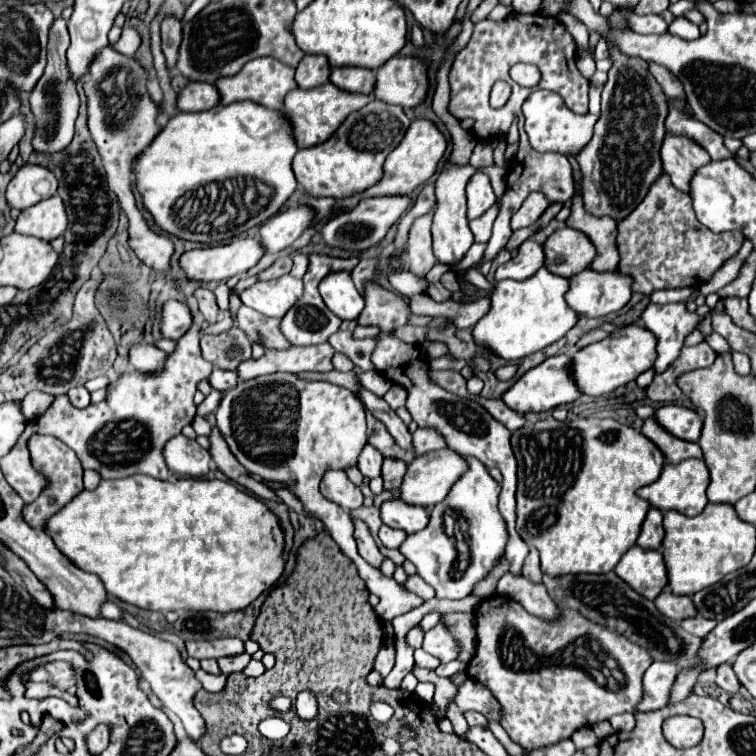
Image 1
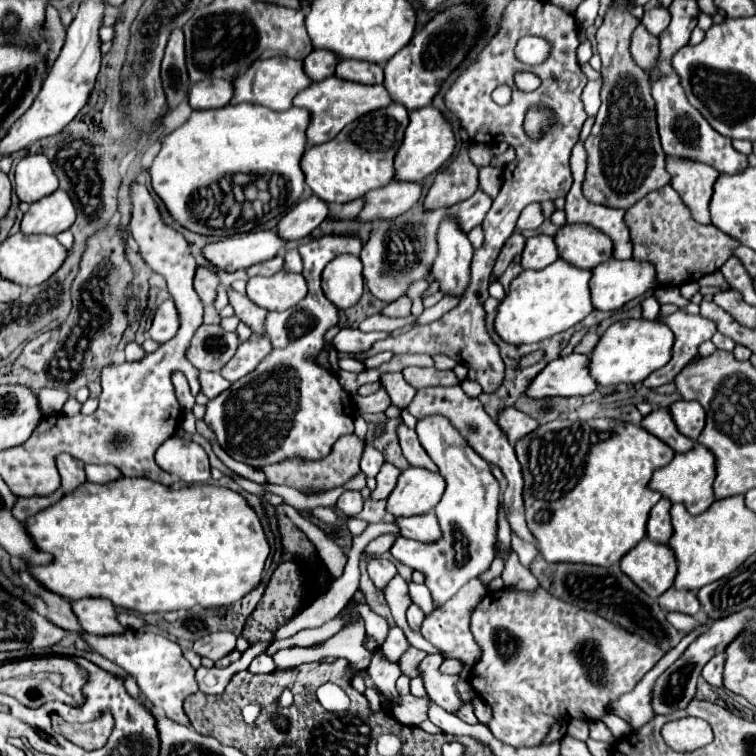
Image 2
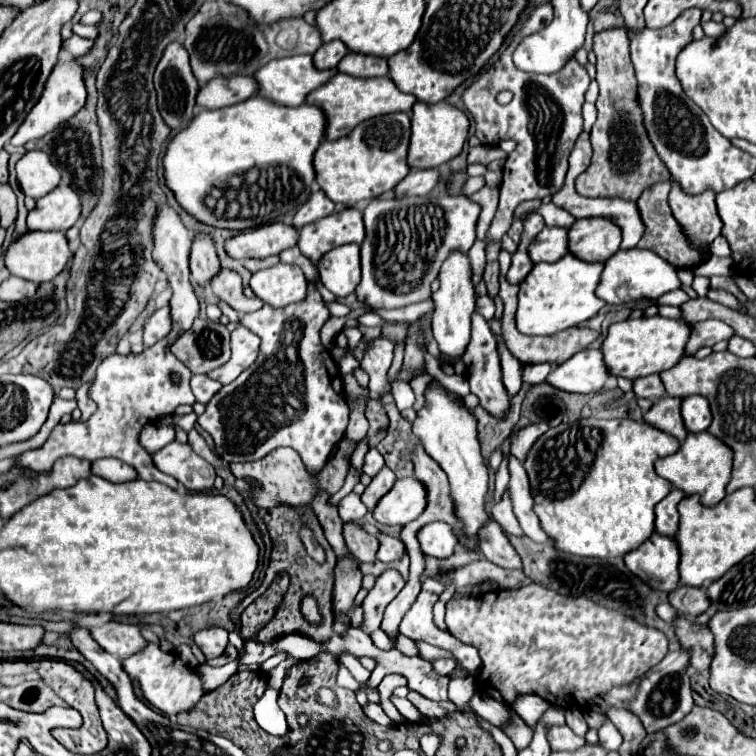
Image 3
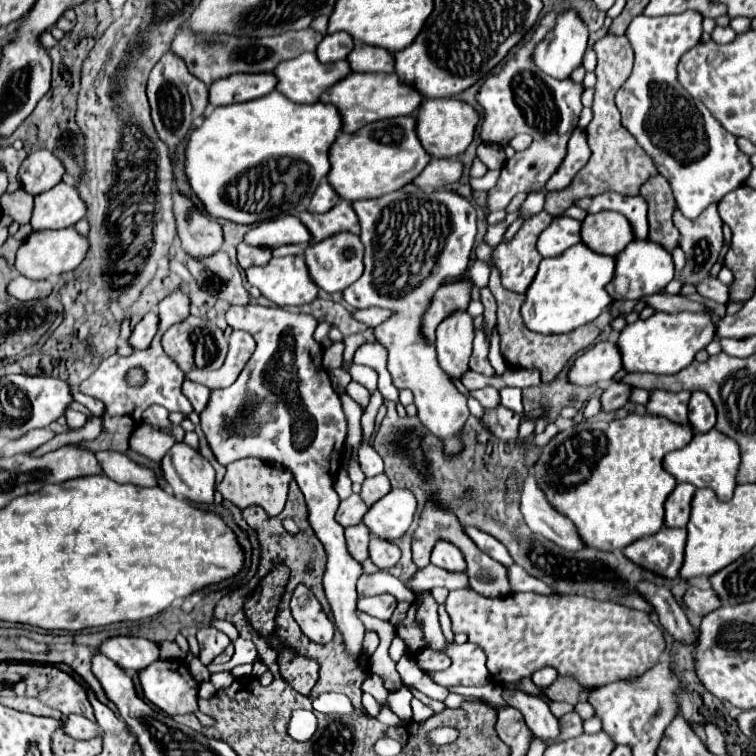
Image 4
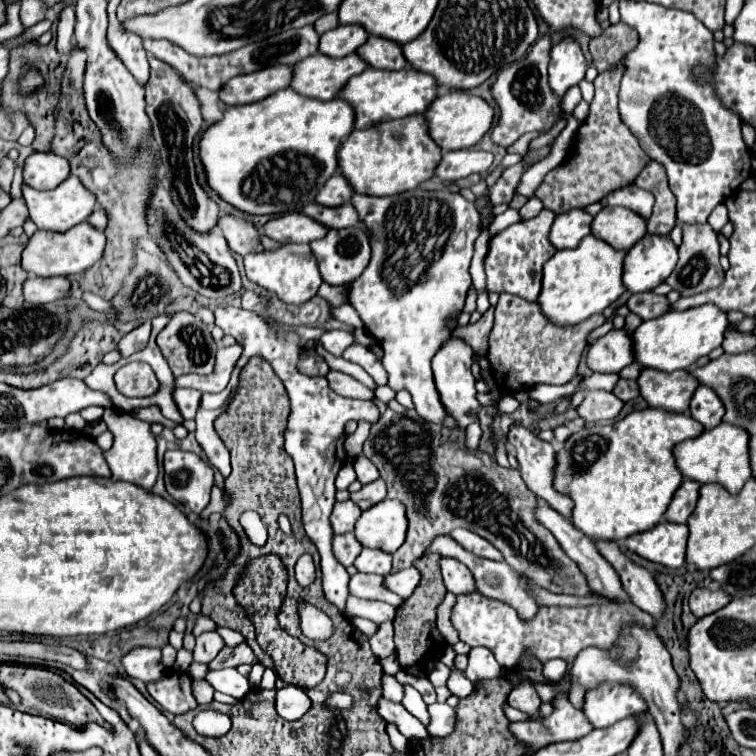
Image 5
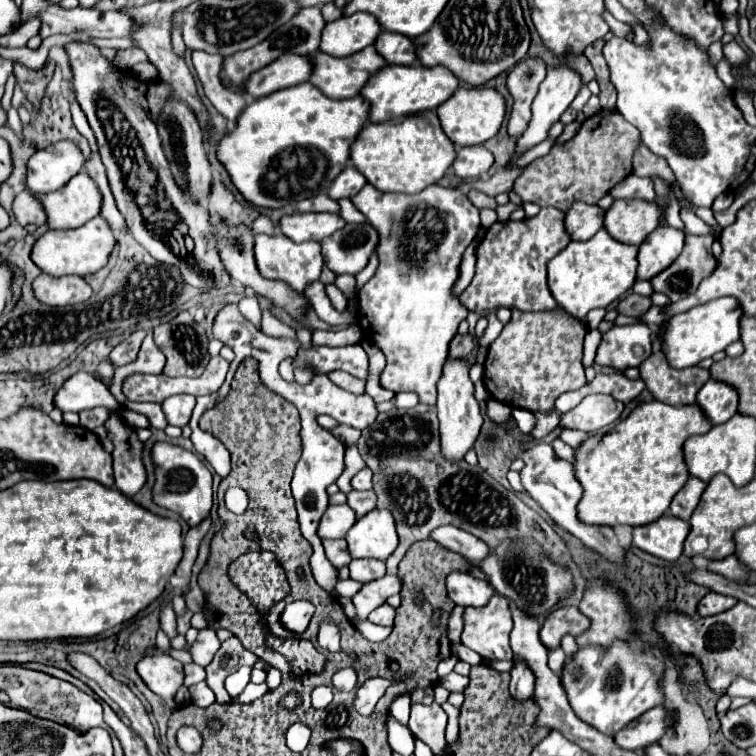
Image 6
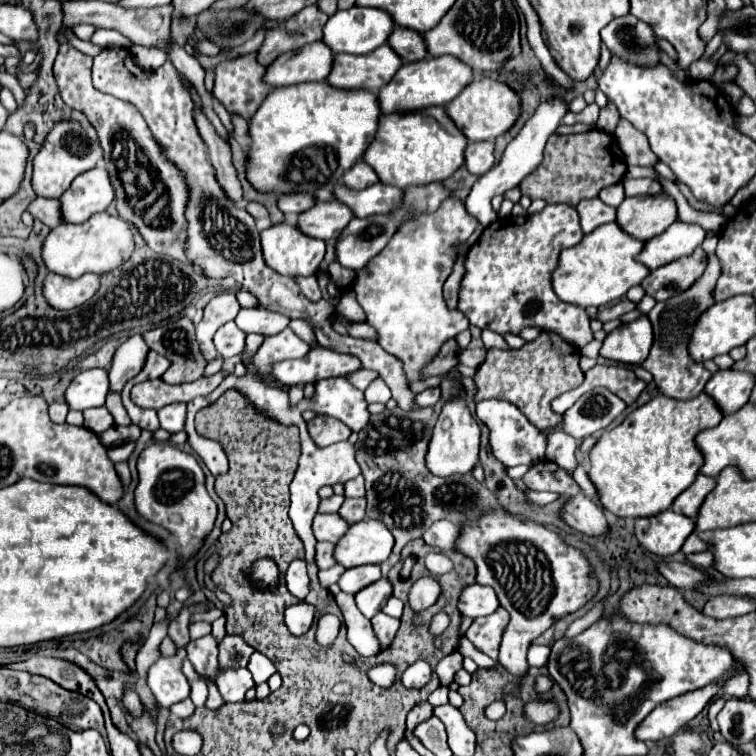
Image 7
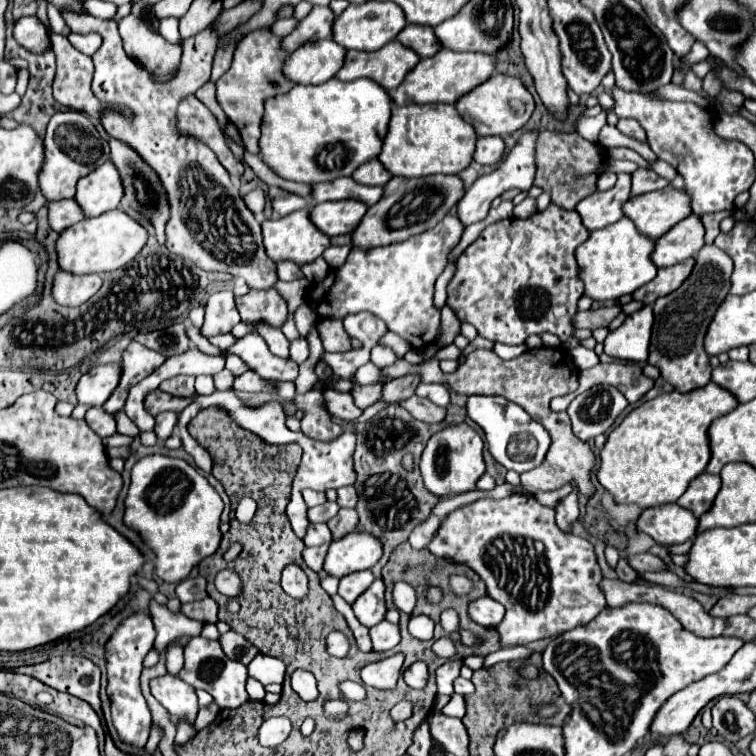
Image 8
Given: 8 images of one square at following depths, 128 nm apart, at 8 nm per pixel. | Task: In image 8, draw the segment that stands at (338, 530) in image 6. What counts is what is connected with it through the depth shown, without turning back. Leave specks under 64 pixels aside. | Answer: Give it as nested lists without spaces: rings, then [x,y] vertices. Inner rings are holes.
[[[310,524],[304,536],[304,544],[306,546],[320,546],[320,544],[330,544],[332,542],[332,534],[330,528],[326,524]]]

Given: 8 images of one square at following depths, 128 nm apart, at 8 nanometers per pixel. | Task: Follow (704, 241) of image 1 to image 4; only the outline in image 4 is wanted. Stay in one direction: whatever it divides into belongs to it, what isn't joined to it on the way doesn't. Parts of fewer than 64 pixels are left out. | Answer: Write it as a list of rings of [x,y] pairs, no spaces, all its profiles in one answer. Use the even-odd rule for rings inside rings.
[[[660,174],[648,178],[640,186],[640,194],[648,202],[648,222],[650,222],[648,238],[664,246],[668,252],[672,252],[678,246],[678,230],[674,228],[672,222],[674,196],[668,180],[664,180],[664,176]]]

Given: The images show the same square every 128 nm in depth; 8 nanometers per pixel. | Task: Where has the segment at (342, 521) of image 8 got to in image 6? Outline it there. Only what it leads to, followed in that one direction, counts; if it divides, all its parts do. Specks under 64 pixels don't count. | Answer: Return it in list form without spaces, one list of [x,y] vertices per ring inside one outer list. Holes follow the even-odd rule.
[[[352,490],[352,492],[348,492],[346,504],[356,512],[358,518],[362,518],[364,514],[368,514],[370,510],[376,508],[376,494],[374,494],[374,490],[364,490],[364,492]]]

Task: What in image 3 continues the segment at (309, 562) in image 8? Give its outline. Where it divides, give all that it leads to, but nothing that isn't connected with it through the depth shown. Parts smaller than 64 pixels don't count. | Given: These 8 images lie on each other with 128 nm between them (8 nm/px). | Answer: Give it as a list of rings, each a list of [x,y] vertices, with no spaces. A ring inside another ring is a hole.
[[[358,522],[344,524],[344,540],[348,550],[362,562],[374,562],[376,560],[376,548],[378,540],[362,530]]]

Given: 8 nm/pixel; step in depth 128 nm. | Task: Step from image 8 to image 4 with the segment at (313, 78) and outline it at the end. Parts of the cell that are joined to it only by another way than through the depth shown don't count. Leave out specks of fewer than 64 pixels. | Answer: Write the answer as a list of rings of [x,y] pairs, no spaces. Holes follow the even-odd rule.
[[[262,72],[256,76],[228,76],[218,82],[214,82],[208,92],[210,92],[210,104],[214,106],[226,106],[226,104],[236,104],[236,102],[248,102],[262,98],[270,94],[276,88],[276,74],[274,72]]]

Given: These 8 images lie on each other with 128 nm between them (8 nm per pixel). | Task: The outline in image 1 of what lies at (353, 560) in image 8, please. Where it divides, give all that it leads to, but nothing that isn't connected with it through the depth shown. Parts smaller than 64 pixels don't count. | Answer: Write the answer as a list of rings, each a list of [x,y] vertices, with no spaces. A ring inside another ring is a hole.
[[[450,448],[416,456],[412,460],[412,464],[408,464],[408,470],[406,470],[402,486],[400,486],[398,500],[404,500],[406,504],[412,504],[412,506],[432,508],[434,504],[438,504],[440,500],[444,500],[444,496],[448,494],[448,490],[452,488],[452,484],[456,482],[456,478],[460,478],[466,468],[468,468],[468,464],[454,450],[450,450]]]

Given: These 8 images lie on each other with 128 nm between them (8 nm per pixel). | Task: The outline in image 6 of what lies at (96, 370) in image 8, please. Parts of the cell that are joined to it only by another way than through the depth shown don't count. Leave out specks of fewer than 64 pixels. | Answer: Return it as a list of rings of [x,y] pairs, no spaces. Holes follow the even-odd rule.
[[[76,372],[72,378],[68,378],[54,396],[54,404],[62,412],[82,412],[96,406],[104,406],[108,410],[118,408],[118,402],[110,390],[88,372]]]

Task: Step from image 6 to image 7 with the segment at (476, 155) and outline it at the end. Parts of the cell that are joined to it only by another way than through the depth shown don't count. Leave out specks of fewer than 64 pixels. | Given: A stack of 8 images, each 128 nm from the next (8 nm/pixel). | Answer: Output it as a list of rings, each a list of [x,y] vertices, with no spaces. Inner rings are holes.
[[[472,142],[466,148],[466,168],[472,174],[486,174],[494,166],[494,142]]]

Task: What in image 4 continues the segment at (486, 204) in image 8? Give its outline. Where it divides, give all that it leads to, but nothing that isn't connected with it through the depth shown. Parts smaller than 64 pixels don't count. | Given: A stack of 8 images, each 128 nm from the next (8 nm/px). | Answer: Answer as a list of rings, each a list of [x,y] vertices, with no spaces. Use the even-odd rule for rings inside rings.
[[[574,10],[558,16],[554,30],[536,46],[534,62],[556,80],[566,80],[582,64],[588,30]]]

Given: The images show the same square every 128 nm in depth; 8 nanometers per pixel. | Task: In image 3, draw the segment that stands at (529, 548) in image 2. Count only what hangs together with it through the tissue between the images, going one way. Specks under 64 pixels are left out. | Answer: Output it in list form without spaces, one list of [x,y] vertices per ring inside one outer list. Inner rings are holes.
[[[506,488],[506,492],[504,492],[502,500],[494,504],[492,516],[494,516],[496,522],[500,522],[500,526],[502,526],[506,532],[516,534],[516,536],[522,534],[522,528],[520,528],[514,512],[512,512],[512,500],[510,500],[510,496],[508,496],[508,488]]]

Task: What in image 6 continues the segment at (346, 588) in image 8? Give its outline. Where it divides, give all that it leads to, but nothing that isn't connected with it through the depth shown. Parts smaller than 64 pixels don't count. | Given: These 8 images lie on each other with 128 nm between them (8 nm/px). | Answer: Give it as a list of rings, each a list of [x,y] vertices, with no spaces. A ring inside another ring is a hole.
[[[352,560],[350,562],[350,578],[356,582],[372,582],[386,574],[386,564],[380,560]]]

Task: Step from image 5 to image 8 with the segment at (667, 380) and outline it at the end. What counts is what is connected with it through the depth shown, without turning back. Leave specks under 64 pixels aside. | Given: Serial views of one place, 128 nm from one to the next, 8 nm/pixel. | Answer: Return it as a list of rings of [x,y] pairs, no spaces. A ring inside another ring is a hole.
[[[714,244],[704,246],[696,254],[696,264],[688,280],[684,280],[684,284],[676,292],[662,296],[654,304],[656,320],[652,326],[648,364],[658,366],[662,378],[674,384],[678,392],[690,392],[710,382],[712,366],[710,356],[704,352],[704,336],[718,306],[728,296],[730,276],[732,276],[732,258],[728,258],[728,254],[724,254]]]

